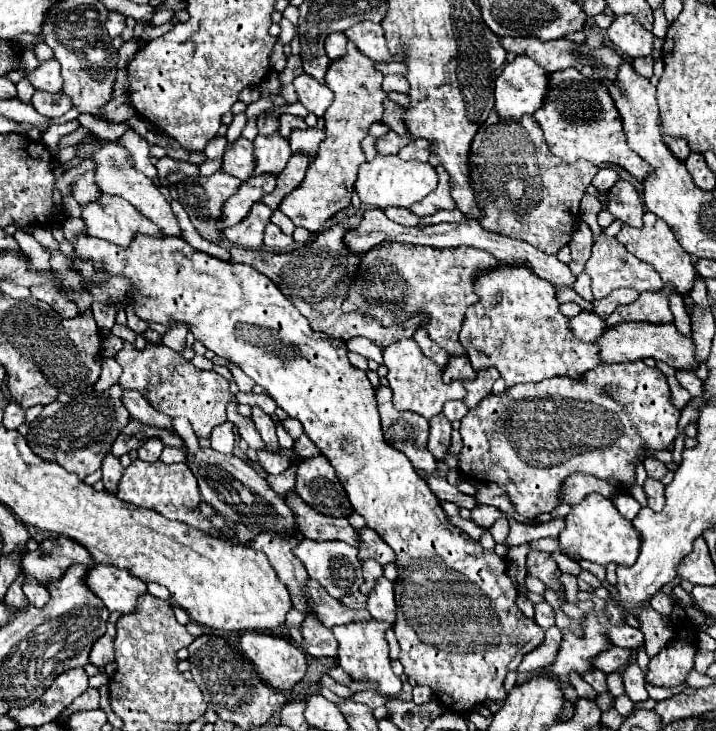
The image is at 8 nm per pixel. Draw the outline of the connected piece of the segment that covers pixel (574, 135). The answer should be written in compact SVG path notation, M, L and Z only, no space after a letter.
M575 69L551 73L551 93L547 93L543 109L539 109L533 117L541 125L551 151L563 161L571 163L577 159L587 159L595 165L617 165L629 171L639 183L651 175L651 165L647 165L647 161L629 149L623 121L611 101L607 87L597 81L587 81Z

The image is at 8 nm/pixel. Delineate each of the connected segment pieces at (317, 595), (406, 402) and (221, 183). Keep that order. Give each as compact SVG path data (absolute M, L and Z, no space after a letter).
M313 579L307 581L303 593L305 593L307 601L311 603L311 607L315 609L315 615L319 617L319 621L321 621L325 627L329 627L329 629L335 627L335 625L351 623L351 621L371 619L371 615L367 613L367 609L355 611L355 609L345 607L341 601L329 597L329 593L327 593L319 583L315 583Z
M401 339L391 343L383 351L383 359L389 369L387 379L389 379L389 387L393 389L393 405L399 411L413 411L425 419L431 419L443 411L445 401L463 399L467 393L461 383L457 385L443 383L443 369L431 359L427 359L413 339Z
M219 171L211 177L199 177L197 185L179 183L179 203L187 211L199 235L215 245L221 243L223 229L217 227L223 217L223 203L237 193L241 181Z

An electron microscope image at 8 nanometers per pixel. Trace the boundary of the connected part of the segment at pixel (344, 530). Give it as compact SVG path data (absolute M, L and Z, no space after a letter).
M295 491L287 493L285 503L293 511L297 519L299 531L313 541L345 541L349 545L359 545L357 531L349 525L345 517L327 517L315 509L311 509Z

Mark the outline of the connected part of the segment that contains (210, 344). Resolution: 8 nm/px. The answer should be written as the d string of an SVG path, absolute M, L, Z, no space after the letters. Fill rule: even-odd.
M137 233L131 245L125 249L103 239L77 237L73 241L73 261L77 259L91 261L95 271L105 273L83 279L83 291L105 285L115 275L125 275L129 279L129 291L121 301L121 307L133 305L137 317L163 327L185 323L189 331L193 331L195 339L199 339L215 355L241 367L243 373L261 385L289 417L301 421L309 439L335 467L351 507L397 555L395 565L399 575L395 579L395 635L401 647L399 661L405 667L405 675L413 677L417 685L431 687L443 707L457 713L471 711L483 701L503 699L505 675L515 671L521 659L541 645L545 631L517 609L517 589L507 575L507 561L495 555L495 551L485 551L467 533L449 525L447 515L439 507L439 499L429 491L421 475L415 473L411 461L385 443L377 413L375 389L371 387L365 371L355 369L349 363L345 343L315 333L309 327L309 321L263 273L247 265L225 263L207 253L195 251L185 239L179 237L151 237ZM495 623L501 625L499 645L495 645Z

